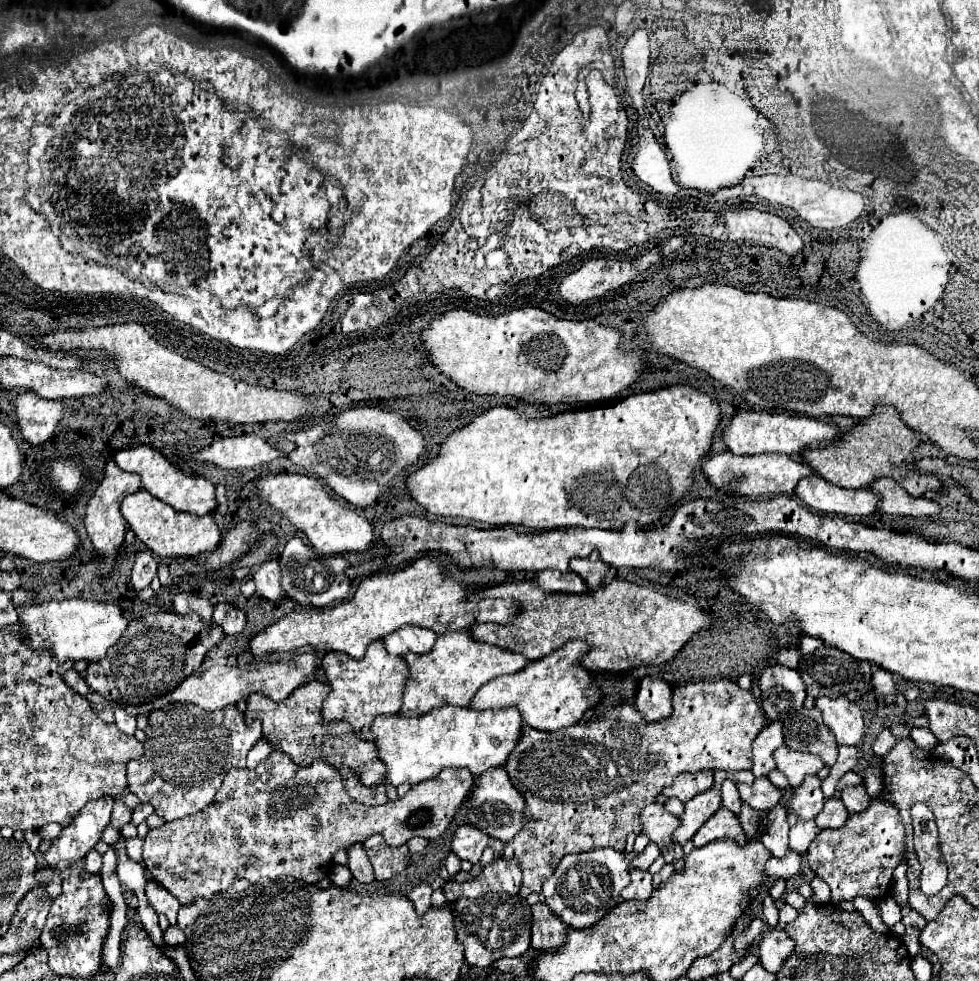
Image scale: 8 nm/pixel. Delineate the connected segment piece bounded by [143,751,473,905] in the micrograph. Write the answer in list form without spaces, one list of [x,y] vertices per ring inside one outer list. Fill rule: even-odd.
[[[273,751],[257,769],[229,769],[223,785],[211,805],[195,815],[183,819],[165,821],[161,827],[151,829],[143,845],[143,863],[151,877],[161,883],[171,895],[179,899],[181,905],[195,899],[209,899],[219,891],[233,885],[235,879],[247,879],[257,883],[261,877],[279,879],[291,875],[307,883],[319,883],[333,865],[333,855],[339,849],[347,849],[353,843],[363,843],[367,837],[381,833],[387,845],[405,845],[411,837],[435,839],[451,823],[457,807],[467,797],[473,787],[473,775],[469,769],[445,769],[439,777],[431,781],[421,781],[413,785],[403,799],[395,799],[379,805],[367,807],[355,803],[343,789],[339,771],[325,761],[315,761],[315,765],[301,767],[295,765],[283,751]]]

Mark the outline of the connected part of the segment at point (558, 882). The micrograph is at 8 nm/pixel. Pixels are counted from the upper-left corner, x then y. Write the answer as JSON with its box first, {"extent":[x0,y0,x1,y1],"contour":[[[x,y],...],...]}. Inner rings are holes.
{"extent":[543,849,631,929],"contour":[[[595,849],[567,855],[561,859],[553,875],[543,883],[545,903],[569,927],[573,929],[593,927],[615,905],[619,905],[621,889],[629,885],[629,871],[627,871],[629,863],[631,857],[625,857],[615,849]]]}

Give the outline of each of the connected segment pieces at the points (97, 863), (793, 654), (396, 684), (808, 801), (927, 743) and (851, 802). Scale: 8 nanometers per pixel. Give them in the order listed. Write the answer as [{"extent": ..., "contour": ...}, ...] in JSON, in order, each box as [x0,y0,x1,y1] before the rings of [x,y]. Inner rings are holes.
[{"extent":[83,849,101,875],"contour":[[[93,849],[91,853],[87,853],[87,859],[83,859],[83,863],[85,863],[85,869],[87,869],[87,873],[91,873],[91,875],[97,875],[99,871],[101,871],[101,855]]]},{"extent":[777,647,799,669],"contour":[[[785,647],[785,649],[779,649],[779,653],[777,653],[777,661],[781,663],[781,665],[785,665],[785,667],[791,667],[791,669],[797,669],[797,665],[799,665],[799,651],[797,649],[793,649],[793,647]]]},{"extent":[321,641,409,741],"contour":[[[373,641],[367,647],[367,653],[363,659],[353,659],[347,657],[345,653],[335,653],[329,651],[325,653],[321,661],[321,669],[327,677],[327,683],[331,685],[331,693],[325,697],[321,705],[321,715],[325,723],[331,721],[347,721],[357,737],[365,741],[373,741],[371,733],[371,723],[377,715],[387,715],[387,713],[399,713],[401,709],[401,699],[403,699],[403,687],[409,677],[409,669],[401,657],[389,655],[385,651],[383,641]]]},{"extent":[787,775,825,821],"contour":[[[817,775],[805,777],[803,785],[793,793],[791,801],[787,803],[787,809],[793,809],[801,821],[813,819],[823,809],[825,795],[821,791],[821,779]]]},{"extent":[911,727,939,749],"contour":[[[913,727],[911,729],[911,737],[913,737],[913,741],[917,743],[919,749],[929,749],[929,747],[933,747],[933,745],[939,743],[927,727]]]},{"extent":[841,785,871,813],"contour":[[[847,785],[843,791],[841,791],[841,799],[847,807],[849,813],[859,813],[859,811],[865,811],[871,803],[867,791],[865,791],[865,785]]]}]

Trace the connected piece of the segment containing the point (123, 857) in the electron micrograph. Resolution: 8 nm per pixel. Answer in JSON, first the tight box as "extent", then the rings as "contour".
{"extent":[113,839,145,891],"contour":[[[119,839],[115,845],[113,845],[119,853],[119,869],[117,869],[117,875],[119,875],[119,881],[129,887],[131,891],[135,891],[135,885],[145,885],[145,873],[143,873],[143,867],[137,865],[135,861],[131,861],[123,849],[123,839]]]}

